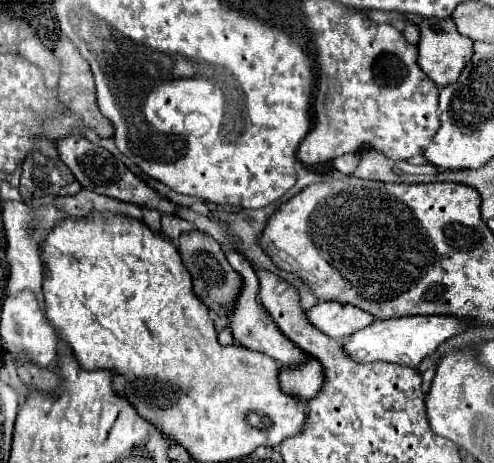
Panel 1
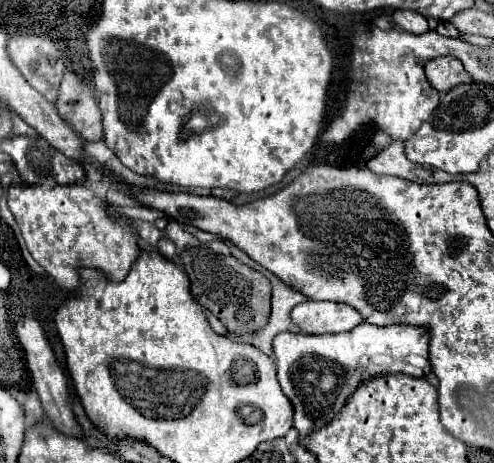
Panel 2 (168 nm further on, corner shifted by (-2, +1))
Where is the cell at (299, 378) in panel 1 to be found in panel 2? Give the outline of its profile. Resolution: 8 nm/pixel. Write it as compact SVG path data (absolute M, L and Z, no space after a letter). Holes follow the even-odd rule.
M362 322L350 332L304 336L296 332L282 332L274 338L274 360L278 368L278 382L282 392L294 406L294 428L300 434L324 426L342 408L342 402L354 392L360 380L372 378L380 372L404 372L410 376L426 376L430 330L426 326L392 324L372 326ZM320 360L320 362L316 362ZM320 364L320 372L318 372ZM322 388L322 390L320 390Z

